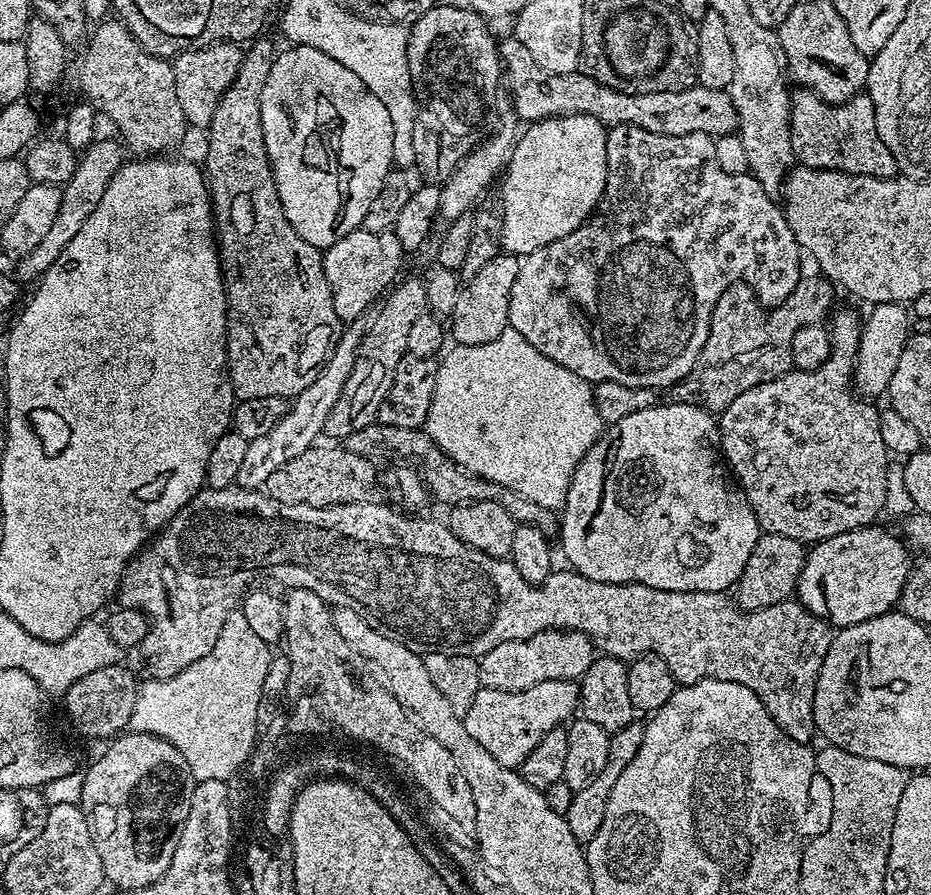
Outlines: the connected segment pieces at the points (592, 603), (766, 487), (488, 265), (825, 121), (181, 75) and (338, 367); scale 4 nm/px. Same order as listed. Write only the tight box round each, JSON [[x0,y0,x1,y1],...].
[[322,540,834,742],[718,308,890,542],[450,254,521,344],[791,86,901,178],[171,42,242,126],[238,322,365,490]]

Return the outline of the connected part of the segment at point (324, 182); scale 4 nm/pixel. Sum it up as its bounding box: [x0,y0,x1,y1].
[260,44,394,250]

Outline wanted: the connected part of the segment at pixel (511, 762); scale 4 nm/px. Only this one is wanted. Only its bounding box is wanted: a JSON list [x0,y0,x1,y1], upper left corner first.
[463,679,580,770]

